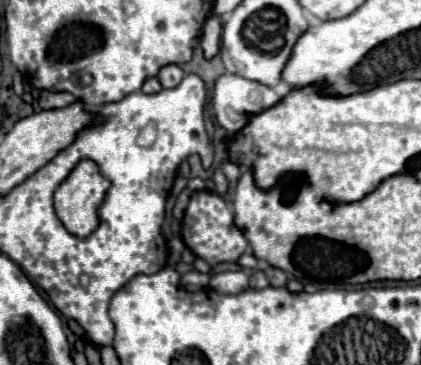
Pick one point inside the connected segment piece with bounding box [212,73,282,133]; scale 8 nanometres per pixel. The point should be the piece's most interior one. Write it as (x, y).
(234, 97)

